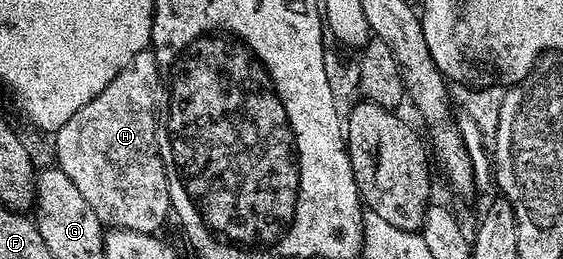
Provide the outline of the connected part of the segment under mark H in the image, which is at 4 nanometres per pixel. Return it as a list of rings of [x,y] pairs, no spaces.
[[[147,50],[136,54],[136,58],[132,58],[132,62],[128,62],[128,66],[124,66],[124,70],[120,70],[120,74],[116,74],[116,78],[112,78],[112,82],[108,82],[108,86],[104,86],[104,90],[100,90],[100,94],[96,94],[96,98],[92,98],[92,102],[88,102],[88,106],[80,106],[80,110],[76,110],[76,114],[72,114],[72,118],[68,118],[68,122],[64,122],[64,126],[60,126],[60,130],[53,133],[52,136],[54,152],[58,155],[57,167],[62,168],[64,174],[68,174],[68,178],[72,178],[72,182],[76,182],[76,190],[80,190],[80,194],[84,194],[88,206],[92,206],[92,210],[96,210],[103,225],[110,228],[132,230],[149,236],[161,233],[160,230],[165,226],[166,219],[171,219],[172,216],[168,182],[166,181],[167,168],[162,164],[160,148],[156,140],[154,144],[154,111],[158,108],[158,84],[160,88],[160,73],[154,61],[153,51]]]

